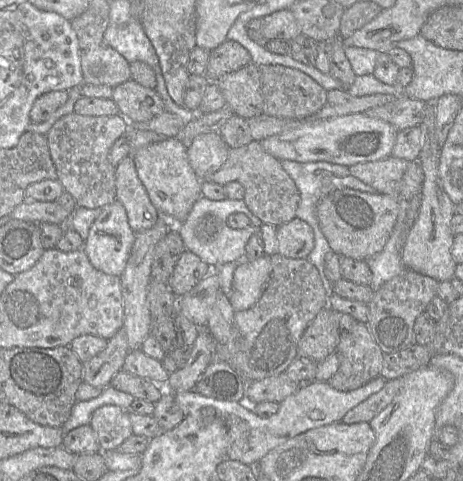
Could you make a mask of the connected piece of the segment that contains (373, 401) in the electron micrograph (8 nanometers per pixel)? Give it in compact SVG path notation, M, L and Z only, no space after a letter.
M402 377L388 380L378 392L350 409L342 418L342 422L353 424L357 422L370 422L384 408L386 408L399 393L402 386Z

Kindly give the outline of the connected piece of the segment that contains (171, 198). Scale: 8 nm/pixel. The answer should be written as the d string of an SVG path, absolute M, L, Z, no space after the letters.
M177 137L164 138L134 150L130 156L135 163L138 177L158 213L162 213L173 224L183 222L195 202L202 196L202 180L190 165L185 144Z

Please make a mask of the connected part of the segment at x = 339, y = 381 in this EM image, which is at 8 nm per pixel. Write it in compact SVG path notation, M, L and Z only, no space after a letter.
M358 322L350 332L342 334L335 353L339 358L339 367L327 383L339 391L351 391L380 376L384 353L373 339L365 323Z

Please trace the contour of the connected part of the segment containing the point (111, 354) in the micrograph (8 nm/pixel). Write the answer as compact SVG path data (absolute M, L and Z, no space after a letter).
M122 328L108 339L107 346L102 352L83 363L83 381L96 388L106 388L111 384L114 375L122 370L129 351L127 335Z

